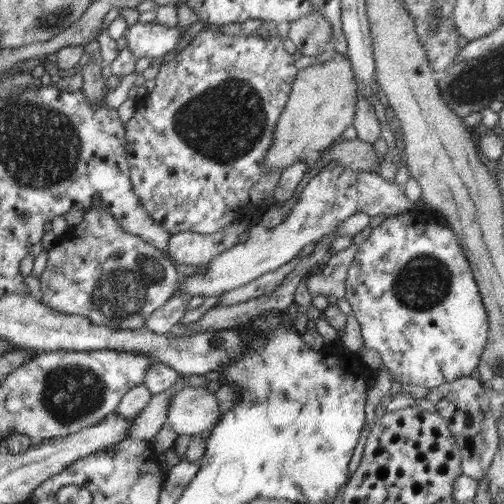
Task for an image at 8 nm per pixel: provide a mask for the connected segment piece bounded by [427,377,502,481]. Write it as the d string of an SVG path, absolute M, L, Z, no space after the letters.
M464 377L428 389L428 400L434 404L458 443L462 474L477 481L484 479L502 440L482 383L479 379Z

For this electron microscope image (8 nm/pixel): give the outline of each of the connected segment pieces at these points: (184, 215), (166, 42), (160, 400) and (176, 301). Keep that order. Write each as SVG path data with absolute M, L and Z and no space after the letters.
M205 28L190 40L184 50L180 50L174 56L174 60L162 64L160 74L154 78L155 88L144 98L144 108L136 108L134 116L124 124L124 133L127 138L126 150L129 154L127 161L133 192L140 199L150 218L171 235L186 231L200 234L217 233L239 218L252 219L253 224L258 224L262 214L274 206L276 202L274 190L282 178L282 168L267 172L265 154L272 144L280 114L288 103L294 80L299 72L295 68L293 56L286 52L284 42L285 40L278 34L274 34L270 38L261 38L256 33L240 34L236 37Z
M155 20L147 23L137 22L126 34L126 49L130 50L136 59L163 59L171 51L176 50L180 36L177 26L168 28Z
M180 375L166 394L151 395L147 407L143 408L140 414L131 421L128 431L129 438L126 439L140 439L149 442L152 437L156 436L162 424L167 421L166 412L169 412L171 398L184 387L184 377Z
M180 291L174 293L164 306L146 318L144 327L154 333L167 334L184 316L190 299L188 293Z

